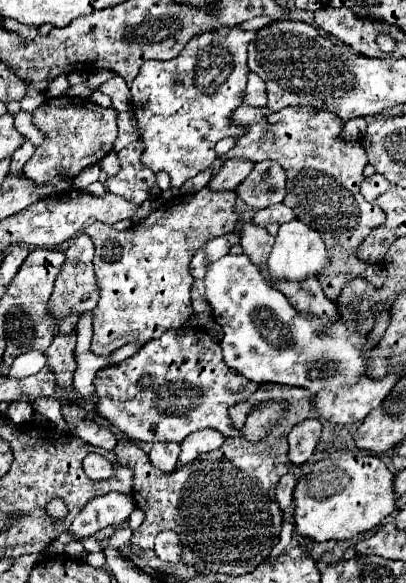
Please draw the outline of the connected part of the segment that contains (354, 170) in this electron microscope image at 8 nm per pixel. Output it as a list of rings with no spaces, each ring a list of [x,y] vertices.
[[[239,106],[233,116],[231,122],[235,126],[239,126],[241,130],[247,130],[243,136],[237,138],[237,144],[233,146],[233,150],[229,150],[227,154],[221,156],[221,160],[229,160],[229,158],[243,158],[243,160],[251,160],[251,162],[263,162],[263,160],[275,160],[281,164],[281,168],[287,174],[287,196],[285,196],[285,204],[291,210],[305,210],[305,216],[319,216],[319,232],[331,252],[331,266],[327,266],[327,270],[323,270],[323,274],[319,274],[319,284],[323,286],[323,292],[329,300],[335,300],[341,292],[341,288],[345,286],[347,280],[361,276],[367,282],[371,282],[377,289],[385,284],[387,279],[387,271],[383,264],[369,264],[357,258],[357,248],[361,246],[361,242],[369,236],[369,232],[377,226],[381,226],[385,222],[385,214],[381,208],[369,204],[361,194],[359,194],[359,186],[365,180],[363,176],[363,168],[367,166],[367,156],[365,150],[359,142],[347,142],[341,138],[343,132],[343,120],[335,114],[335,112],[327,112],[327,110],[317,110],[317,108],[301,108],[301,106],[287,106],[279,112],[271,112],[269,108],[253,108],[253,106]]]

